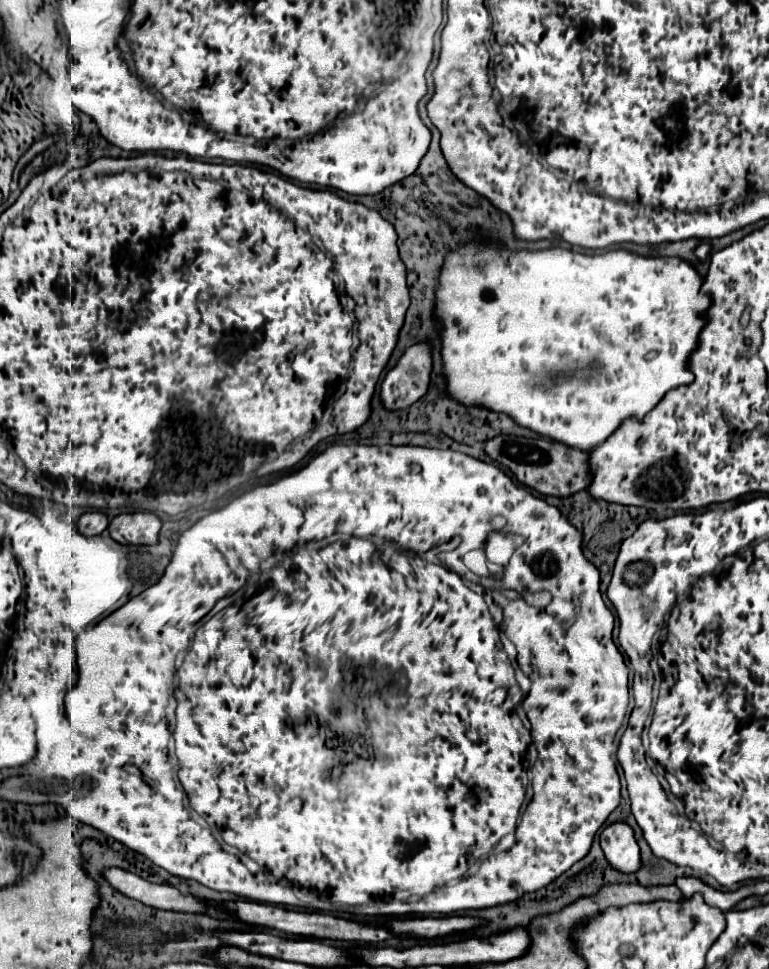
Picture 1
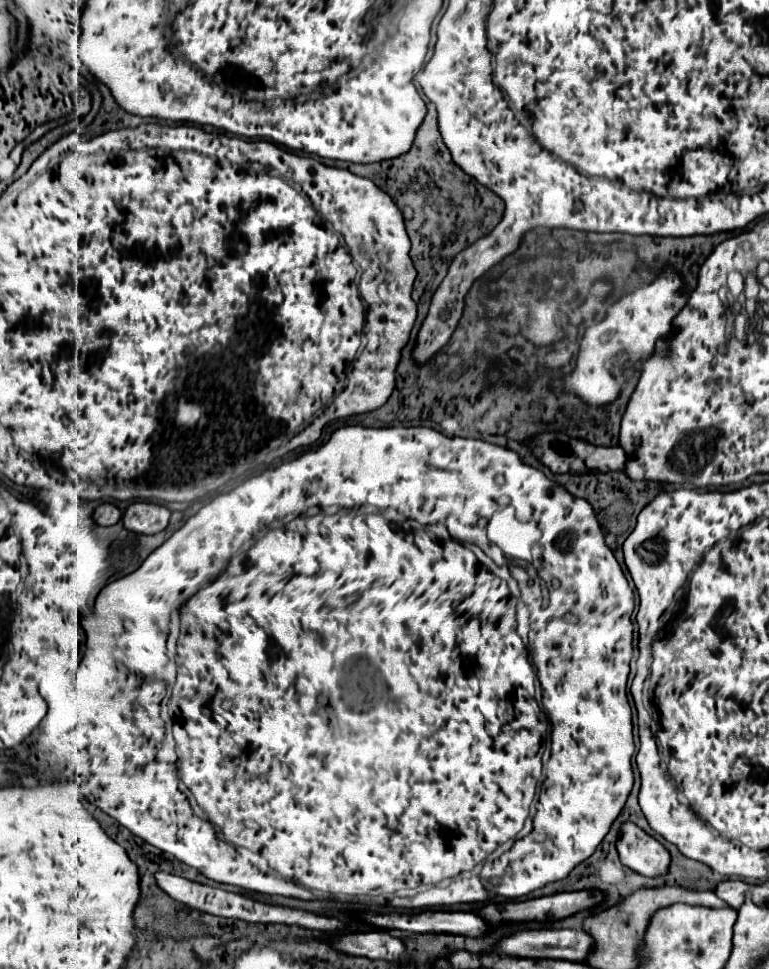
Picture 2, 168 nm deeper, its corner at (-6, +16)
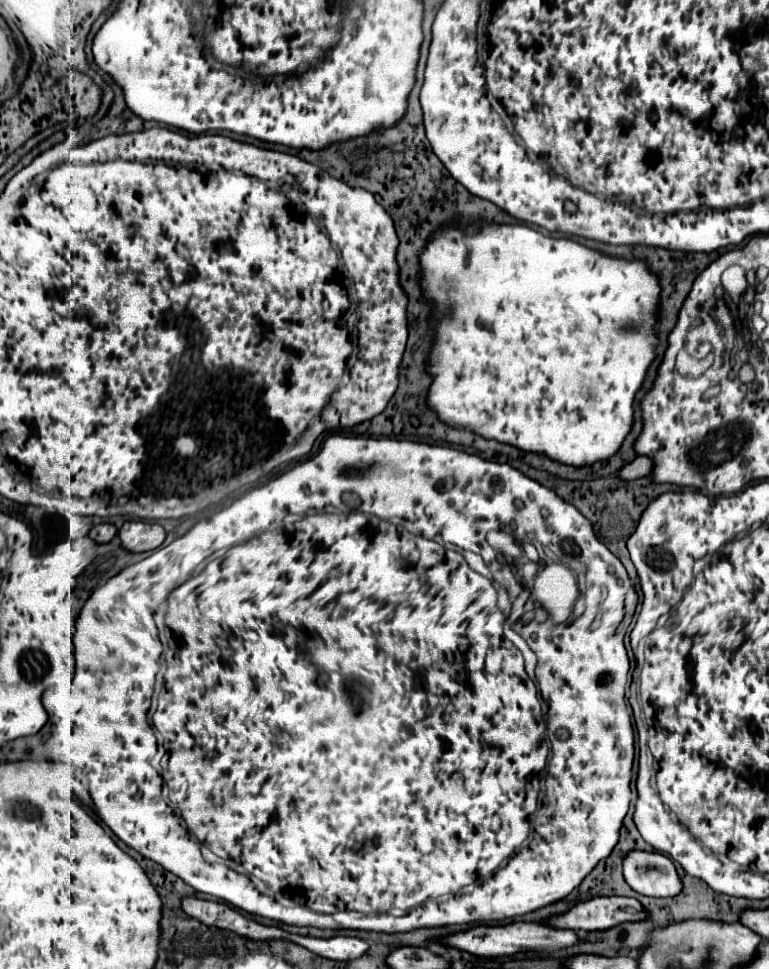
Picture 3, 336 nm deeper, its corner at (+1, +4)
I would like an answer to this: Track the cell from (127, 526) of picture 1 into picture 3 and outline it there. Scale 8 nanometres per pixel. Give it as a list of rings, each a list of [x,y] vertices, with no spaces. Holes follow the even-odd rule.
[[[126,520],[122,528],[118,530],[118,538],[122,546],[130,552],[148,552],[158,548],[164,542],[166,532],[160,524],[148,524],[142,520]]]

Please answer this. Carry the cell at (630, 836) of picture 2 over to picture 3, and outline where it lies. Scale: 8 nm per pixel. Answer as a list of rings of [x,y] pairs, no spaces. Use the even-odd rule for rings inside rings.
[[[634,850],[626,856],[622,866],[628,886],[644,896],[676,896],[682,890],[680,878],[672,860],[660,852]]]

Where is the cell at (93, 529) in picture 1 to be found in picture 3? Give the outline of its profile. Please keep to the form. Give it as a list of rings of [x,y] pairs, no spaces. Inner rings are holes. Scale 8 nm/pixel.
[[[104,522],[104,524],[94,526],[88,536],[90,536],[94,542],[98,542],[98,544],[106,544],[106,542],[110,542],[110,540],[116,536],[116,532],[118,532],[118,530],[116,530],[114,524]]]

